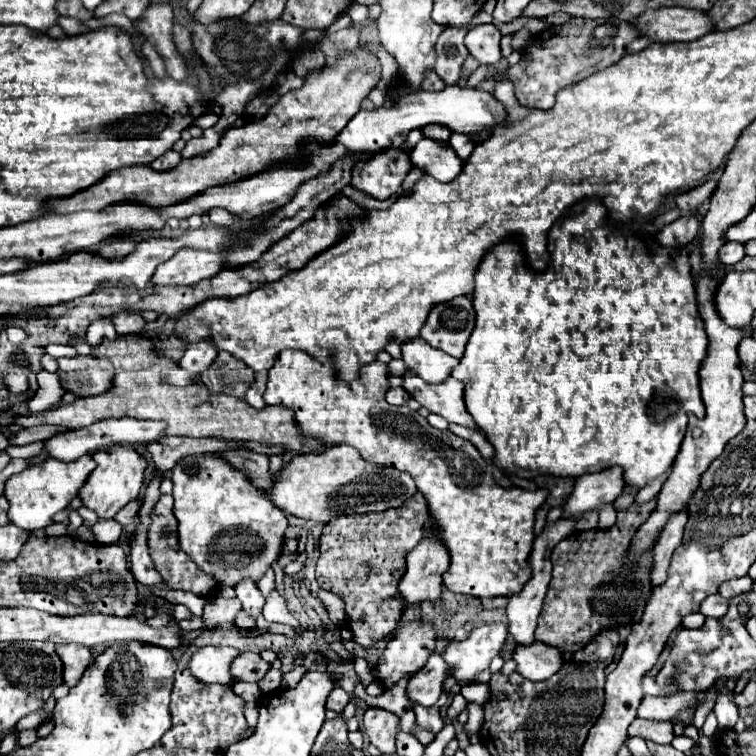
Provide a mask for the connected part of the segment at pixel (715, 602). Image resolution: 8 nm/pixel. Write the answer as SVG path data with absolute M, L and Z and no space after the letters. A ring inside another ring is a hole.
M710 595L706 597L706 601L702 601L700 605L700 613L706 617L722 617L728 609L728 599L724 599L722 595Z

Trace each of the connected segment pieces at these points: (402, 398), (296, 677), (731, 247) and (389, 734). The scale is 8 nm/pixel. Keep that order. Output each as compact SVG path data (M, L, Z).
M402 387L388 389L388 393L386 393L386 401L392 403L392 405L404 405L408 399L410 399L410 395Z
M296 667L290 673L286 673L282 679L282 689L292 689L294 685L298 685L298 681L302 679L302 673L306 673L304 667Z
M728 241L720 251L718 251L718 259L726 265L734 265L738 259L744 257L744 245L742 243L734 243Z
M368 707L364 713L364 731L370 743L380 749L380 753L394 753L398 727L400 717L396 713L378 707Z

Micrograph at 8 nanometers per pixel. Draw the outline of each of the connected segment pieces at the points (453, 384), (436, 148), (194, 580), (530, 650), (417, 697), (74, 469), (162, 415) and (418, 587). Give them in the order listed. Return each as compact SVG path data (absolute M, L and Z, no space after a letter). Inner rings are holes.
M406 371L402 379L404 379L402 387L430 413L442 415L448 423L458 423L458 425L476 429L476 425L464 405L462 381L448 377L446 381L438 383L438 385L430 385L430 383L422 381L420 377L416 377L412 371Z
M422 139L412 149L410 157L414 161L414 167L424 169L426 175L432 175L442 183L450 183L464 167L464 159L456 155L448 141Z
M162 495L158 505L154 507L154 517L152 517L152 525L148 531L148 541L150 541L150 555L154 559L156 569L160 571L162 579L172 587L172 589L182 589L182 591L192 591L200 597L214 597L216 595L216 585L212 577L206 577L206 573L202 573L194 561L190 561L190 557L186 557L180 549L178 549L178 533L176 533L176 517L172 513L172 495Z
M538 641L530 645L514 645L512 659L516 663L516 671L530 681L546 681L562 667L562 653Z
M432 653L428 663L410 677L406 687L406 697L412 705L436 705L442 695L442 681L450 677L450 667L442 655Z
M84 455L70 463L44 461L40 465L28 467L22 473L12 475L4 487L4 497L10 503L8 509L10 521L26 531L38 531L50 527L54 523L54 515L62 511L78 495L80 485L84 485L92 469L94 469L94 459L90 455Z
M130 371L130 373L116 373L114 375L114 381L112 381L112 387L110 387L110 391L106 391L106 393L102 393L102 395L92 395L92 397L82 397L82 399L76 399L76 401L72 401L72 403L64 403L64 401L60 401L54 409L46 409L46 411L40 411L40 413L30 413L30 415L20 415L20 417L16 417L14 419L14 423L16 425L20 425L20 427L34 427L34 425L62 425L62 427L68 427L68 429L74 429L74 427L82 427L82 425L92 425L94 421L100 421L100 419L106 419L106 417L134 417L134 419L148 419L148 421L164 421L166 423L166 429L164 429L164 435L178 435L178 437L182 437L182 435L186 435L186 437L216 437L216 439L226 439L226 441L258 441L258 443L266 443L266 445L282 445L282 447L286 447L286 449L290 449L290 451L300 451L300 449L304 449L304 453L308 453L308 451L312 451L312 447L316 447L314 445L314 441L298 441L298 433L294 433L294 417L290 417L290 409L282 409L282 407L278 407L278 405L266 405L262 411L258 411L258 409L254 409L254 407L250 407L244 399L236 399L236 397L230 397L230 395L214 395L214 393L210 393L202 383L198 383L198 385L186 385L186 387L174 387L174 385L168 385L166 381L162 381L162 375L160 373L156 373L156 371Z
M424 537L406 555L406 575L398 585L404 609L424 601L438 601L442 593L442 575L450 565L450 557L434 537Z

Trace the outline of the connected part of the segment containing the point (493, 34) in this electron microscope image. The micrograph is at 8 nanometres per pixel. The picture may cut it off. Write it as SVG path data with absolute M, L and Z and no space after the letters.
M476 25L466 33L464 45L480 63L494 65L500 59L500 37L496 25Z

